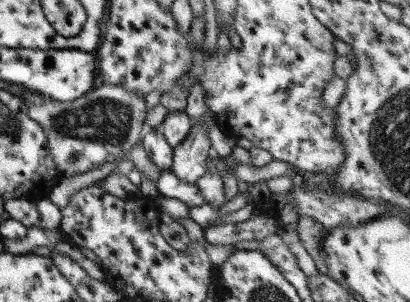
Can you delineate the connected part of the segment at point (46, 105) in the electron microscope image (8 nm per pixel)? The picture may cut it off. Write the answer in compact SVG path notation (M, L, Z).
M102 84L78 99L63 102L35 92L19 97L24 100L27 116L38 122L46 134L47 150L60 178L113 162L139 144L139 131L146 115L144 96L132 94L119 85Z

